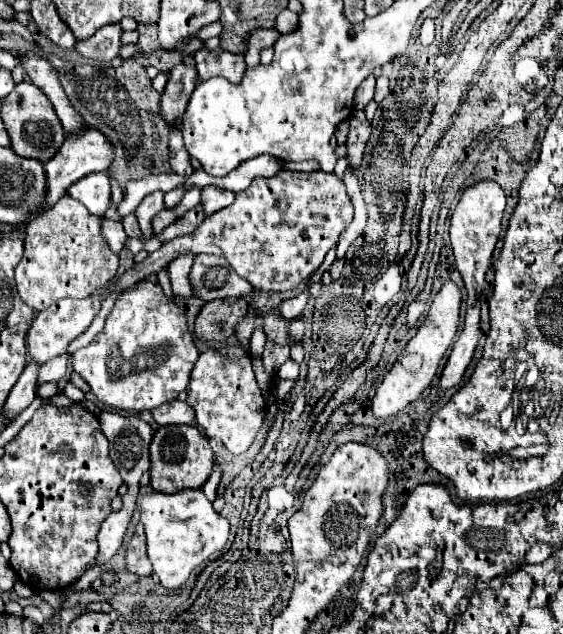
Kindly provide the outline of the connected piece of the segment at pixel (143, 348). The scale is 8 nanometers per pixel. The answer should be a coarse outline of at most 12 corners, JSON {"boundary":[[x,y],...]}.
{"boundary":[[156,281],[72,353],[102,403],[140,413],[188,387],[198,351]]}

